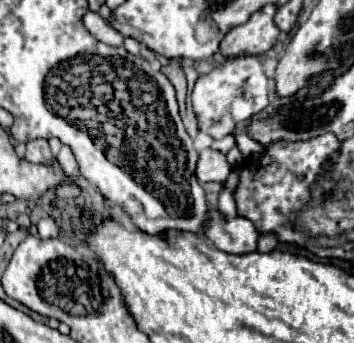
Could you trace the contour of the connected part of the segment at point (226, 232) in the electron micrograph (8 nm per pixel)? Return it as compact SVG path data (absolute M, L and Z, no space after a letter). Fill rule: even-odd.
M209 208L209 222L207 222L203 234L209 238L209 242L213 246L217 246L223 252L231 252L231 254L253 252L257 248L257 238L259 238L259 232L251 220L247 220L245 216L239 216L239 214L235 214L233 218L223 218L223 214L217 208Z

